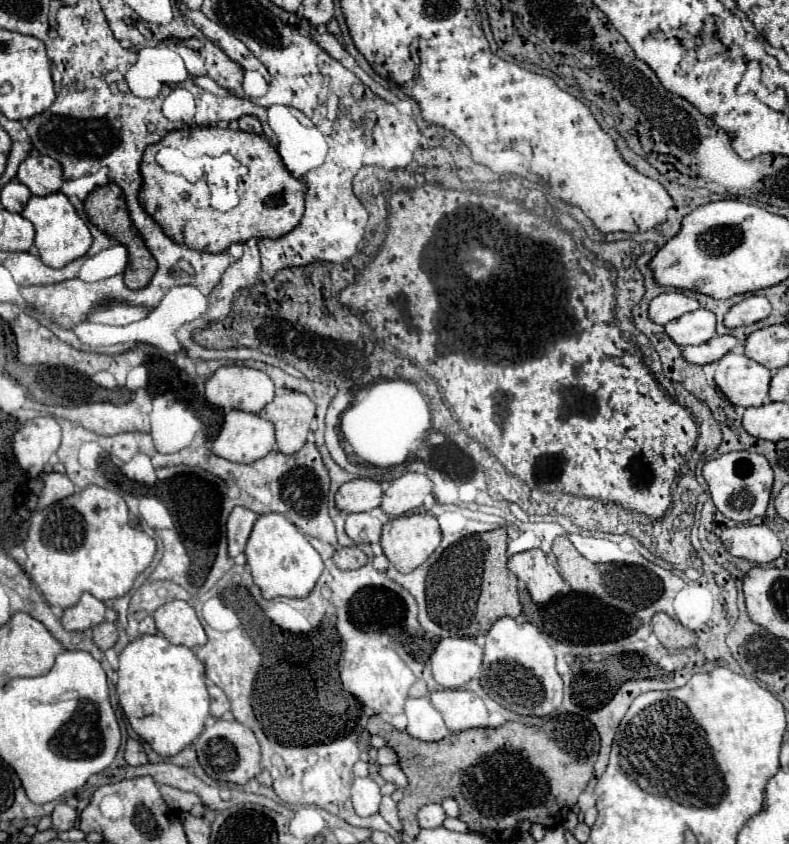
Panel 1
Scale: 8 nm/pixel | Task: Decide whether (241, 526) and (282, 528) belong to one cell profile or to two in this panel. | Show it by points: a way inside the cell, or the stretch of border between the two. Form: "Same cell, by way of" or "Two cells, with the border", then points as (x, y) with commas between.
Two cells, with the border (244, 553), (247, 541), (249, 540), (251, 531), (253, 530), (253, 525), (255, 525), (255, 521), (260, 516)

